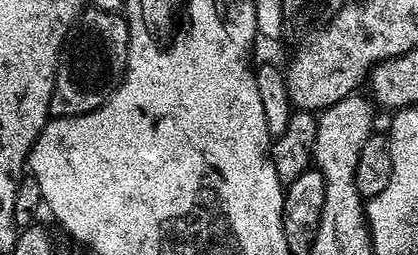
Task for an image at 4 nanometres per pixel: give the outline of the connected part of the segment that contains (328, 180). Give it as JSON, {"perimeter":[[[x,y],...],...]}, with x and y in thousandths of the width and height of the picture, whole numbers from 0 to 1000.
{"perimeter":[[[861,369],[837,373],[768,435],[758,467],[751,620],[754,647],[778,706],[775,792],[789,792],[789,776],[799,776],[799,761],[818,761],[818,776],[837,776],[837,792],[871,792],[866,765],[852,737],[849,682],[861,596],[888,533],[892,412],[878,380],[873,384],[861,380]]]}

